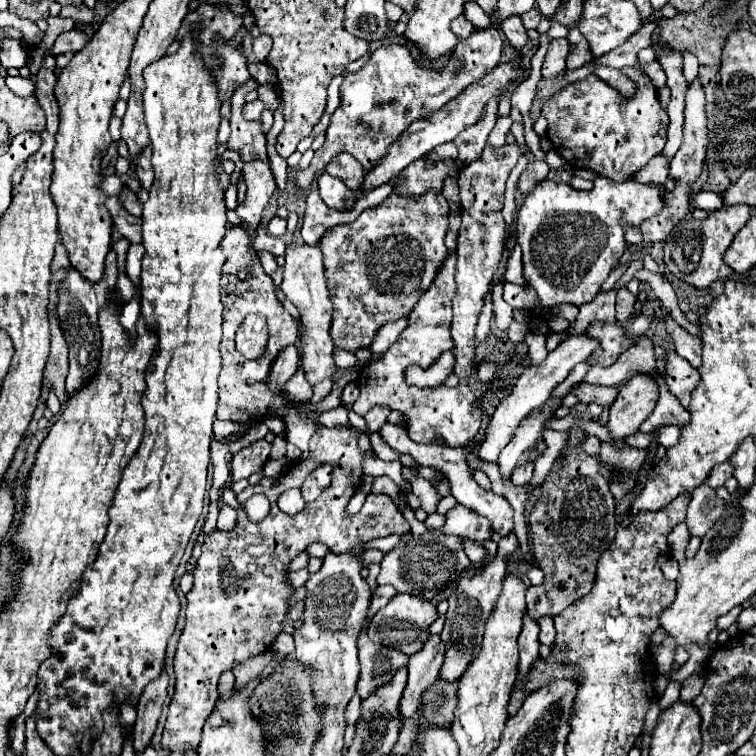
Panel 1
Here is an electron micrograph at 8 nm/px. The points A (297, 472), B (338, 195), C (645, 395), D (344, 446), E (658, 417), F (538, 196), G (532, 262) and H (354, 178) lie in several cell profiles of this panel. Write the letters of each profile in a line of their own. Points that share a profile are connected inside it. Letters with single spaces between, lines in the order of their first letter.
A D
B
C
E
F G
H

